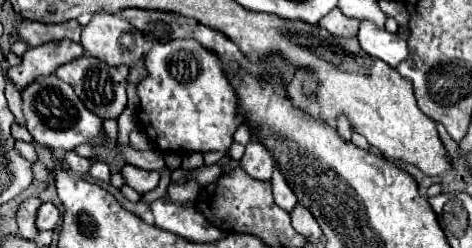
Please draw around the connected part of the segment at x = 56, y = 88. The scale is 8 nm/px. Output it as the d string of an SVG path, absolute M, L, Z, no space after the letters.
M56 74L38 76L32 84L22 88L20 94L22 94L22 112L24 112L26 128L36 144L56 152L74 150L78 144L84 142L100 144L98 134L102 128L102 120L94 116L90 110L86 110L82 100L74 94L72 86L62 82Z

